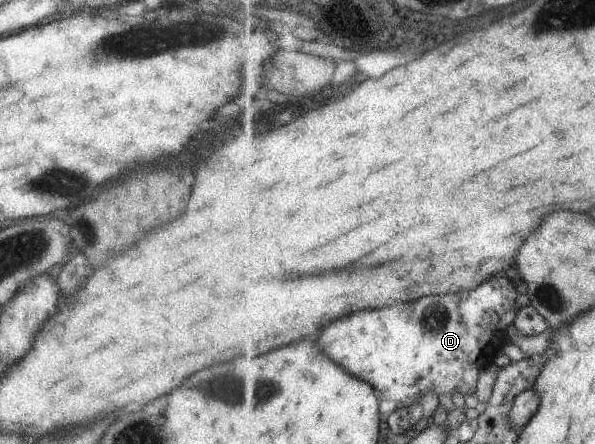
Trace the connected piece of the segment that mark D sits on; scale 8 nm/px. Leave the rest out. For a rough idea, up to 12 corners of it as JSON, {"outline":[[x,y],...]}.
{"outline":[[512,273],[363,310],[315,342],[381,400],[477,392]]}

